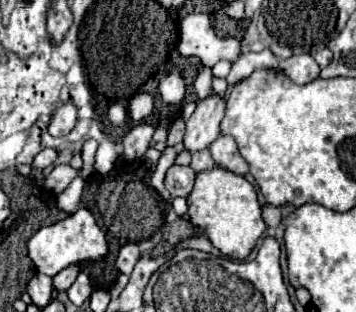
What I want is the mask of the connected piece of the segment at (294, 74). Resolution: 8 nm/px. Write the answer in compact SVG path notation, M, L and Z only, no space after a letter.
M294 55L288 61L280 61L280 71L286 73L298 85L306 85L320 75L320 67L310 55Z

